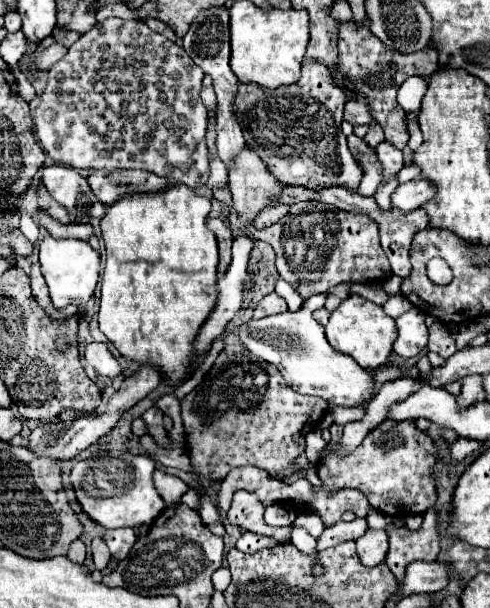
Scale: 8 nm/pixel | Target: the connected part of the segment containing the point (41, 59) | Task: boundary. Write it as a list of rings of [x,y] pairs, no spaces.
[[[58,43],[42,49],[40,53],[36,53],[36,59],[34,59],[36,71],[48,71],[54,63],[58,63],[58,61],[66,55],[66,51],[68,51],[68,49],[62,47],[62,45],[58,45]]]

